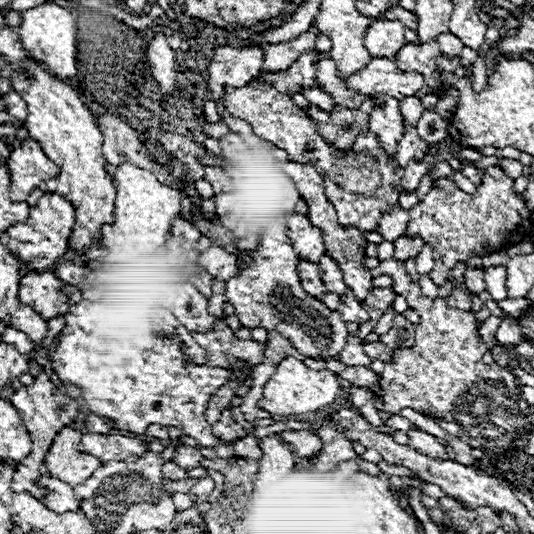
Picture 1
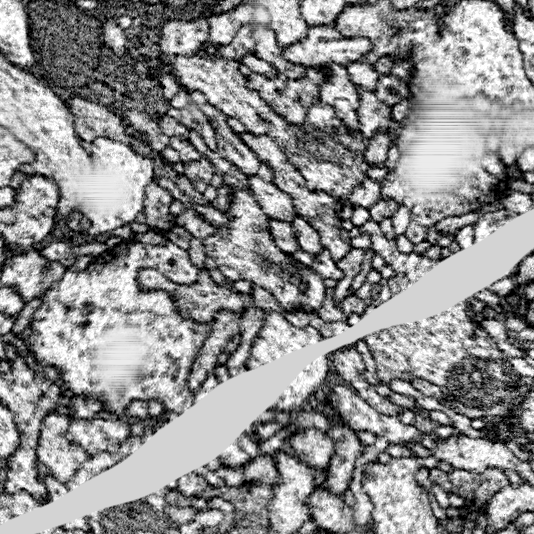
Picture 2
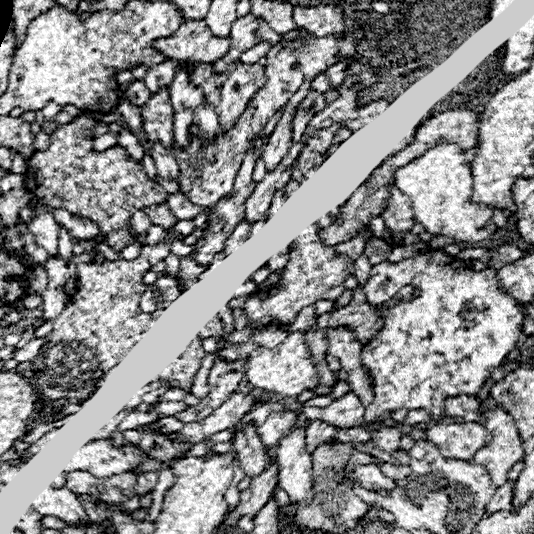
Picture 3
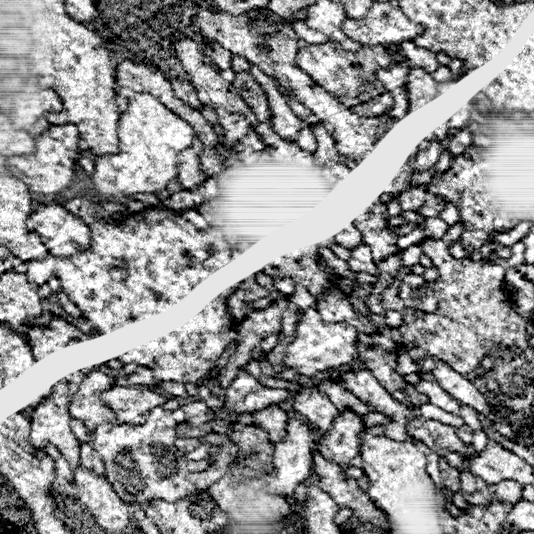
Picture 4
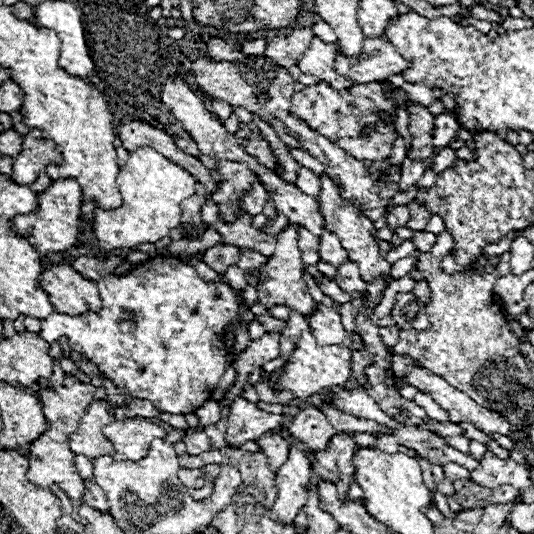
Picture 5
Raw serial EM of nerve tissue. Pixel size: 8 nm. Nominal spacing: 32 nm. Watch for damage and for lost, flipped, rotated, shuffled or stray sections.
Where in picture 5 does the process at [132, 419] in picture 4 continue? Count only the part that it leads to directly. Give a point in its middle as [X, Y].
[132, 438]

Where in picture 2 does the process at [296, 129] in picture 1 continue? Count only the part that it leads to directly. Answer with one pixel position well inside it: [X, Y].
[316, 153]

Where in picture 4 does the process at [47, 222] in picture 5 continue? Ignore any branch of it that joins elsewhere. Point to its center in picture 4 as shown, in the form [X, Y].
[51, 169]

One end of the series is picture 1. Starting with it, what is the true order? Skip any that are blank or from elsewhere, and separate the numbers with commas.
1, 2, 3, 4, 5

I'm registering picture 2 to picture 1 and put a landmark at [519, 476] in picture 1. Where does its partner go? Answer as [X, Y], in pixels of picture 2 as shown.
[521, 440]

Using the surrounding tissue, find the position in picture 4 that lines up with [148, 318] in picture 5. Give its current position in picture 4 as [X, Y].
[141, 268]

